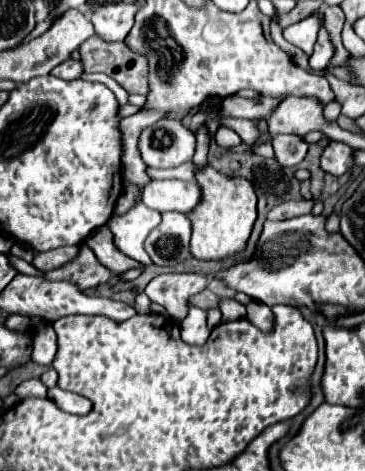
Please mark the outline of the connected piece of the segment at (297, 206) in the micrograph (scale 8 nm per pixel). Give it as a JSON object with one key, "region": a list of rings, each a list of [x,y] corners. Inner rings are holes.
{"region":[[[299,199],[299,201],[287,201],[287,203],[281,203],[277,205],[275,209],[269,211],[269,219],[271,221],[277,221],[277,219],[291,219],[291,217],[299,217],[299,215],[305,215],[305,213],[311,213],[315,207],[315,201],[313,199]]]}

